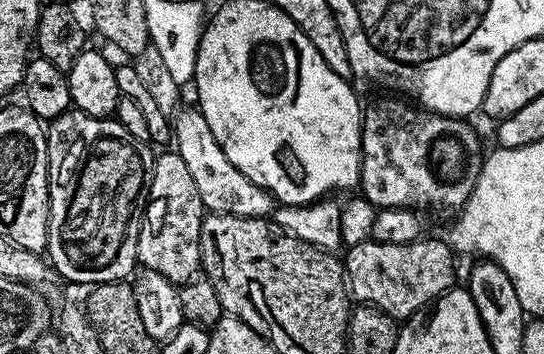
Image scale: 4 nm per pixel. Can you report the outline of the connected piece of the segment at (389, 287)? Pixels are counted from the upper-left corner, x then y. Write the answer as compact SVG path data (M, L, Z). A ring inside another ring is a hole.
M427 238L401 245L372 240L352 243L343 260L350 297L383 310L393 320L406 320L434 303L447 290L454 289L456 257L453 248L444 239Z

